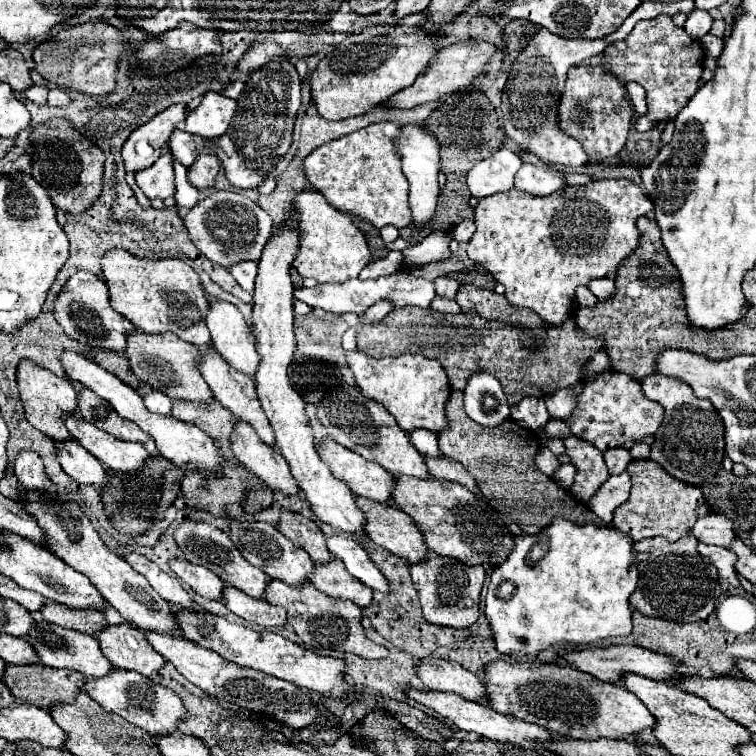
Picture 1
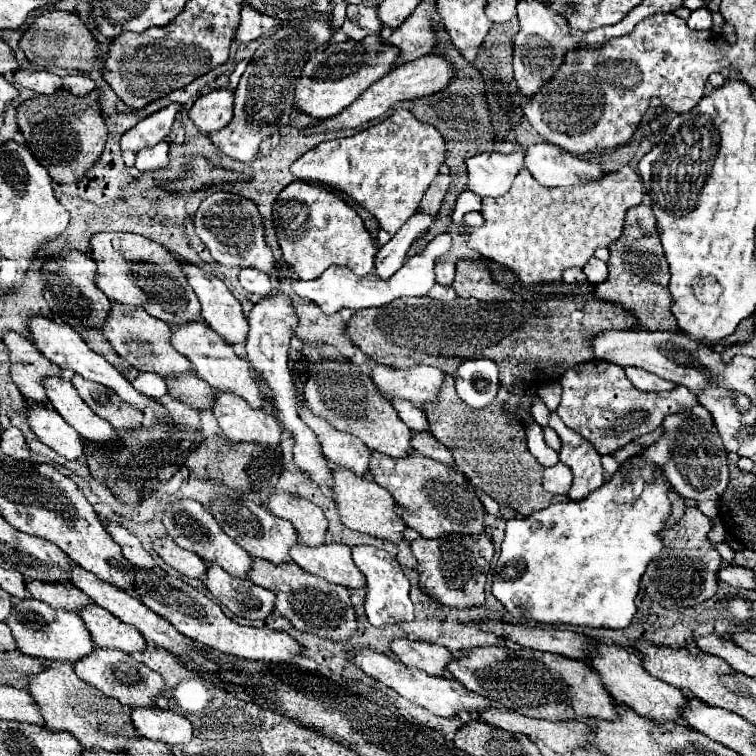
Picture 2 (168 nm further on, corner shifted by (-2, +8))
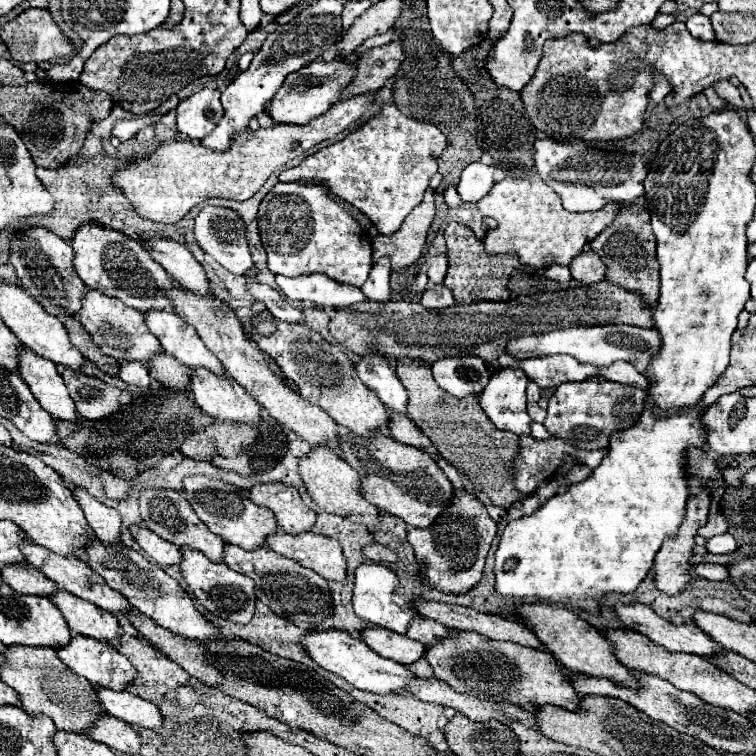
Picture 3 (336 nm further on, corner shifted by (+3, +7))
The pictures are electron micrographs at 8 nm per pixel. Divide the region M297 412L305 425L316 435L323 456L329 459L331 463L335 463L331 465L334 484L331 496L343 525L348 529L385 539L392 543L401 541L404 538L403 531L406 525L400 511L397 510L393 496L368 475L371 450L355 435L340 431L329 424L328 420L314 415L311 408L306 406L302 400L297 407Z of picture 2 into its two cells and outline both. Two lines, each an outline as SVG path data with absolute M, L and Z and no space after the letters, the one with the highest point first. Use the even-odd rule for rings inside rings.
M302 400L297 407L297 412L305 425L316 435L318 446L326 459L335 463L334 465L348 467L360 477L368 475L371 450L363 444L361 439L338 430L329 424L328 420L314 415L311 408Z
M331 465L331 471L334 484L331 496L345 527L392 543L397 543L404 538L405 522L400 511L397 510L393 496L384 487L378 485L369 475L364 477L355 475L348 467Z

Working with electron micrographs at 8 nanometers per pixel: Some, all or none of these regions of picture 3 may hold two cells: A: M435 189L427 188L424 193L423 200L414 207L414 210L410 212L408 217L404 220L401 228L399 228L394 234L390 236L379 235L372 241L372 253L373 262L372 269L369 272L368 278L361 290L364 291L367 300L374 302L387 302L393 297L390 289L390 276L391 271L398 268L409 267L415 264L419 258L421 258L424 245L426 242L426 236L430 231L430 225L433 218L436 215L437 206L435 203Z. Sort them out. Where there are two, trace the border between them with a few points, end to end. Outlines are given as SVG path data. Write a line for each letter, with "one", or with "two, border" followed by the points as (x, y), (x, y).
A: two, border (374, 262), (385, 255), (390, 261), (391, 270)

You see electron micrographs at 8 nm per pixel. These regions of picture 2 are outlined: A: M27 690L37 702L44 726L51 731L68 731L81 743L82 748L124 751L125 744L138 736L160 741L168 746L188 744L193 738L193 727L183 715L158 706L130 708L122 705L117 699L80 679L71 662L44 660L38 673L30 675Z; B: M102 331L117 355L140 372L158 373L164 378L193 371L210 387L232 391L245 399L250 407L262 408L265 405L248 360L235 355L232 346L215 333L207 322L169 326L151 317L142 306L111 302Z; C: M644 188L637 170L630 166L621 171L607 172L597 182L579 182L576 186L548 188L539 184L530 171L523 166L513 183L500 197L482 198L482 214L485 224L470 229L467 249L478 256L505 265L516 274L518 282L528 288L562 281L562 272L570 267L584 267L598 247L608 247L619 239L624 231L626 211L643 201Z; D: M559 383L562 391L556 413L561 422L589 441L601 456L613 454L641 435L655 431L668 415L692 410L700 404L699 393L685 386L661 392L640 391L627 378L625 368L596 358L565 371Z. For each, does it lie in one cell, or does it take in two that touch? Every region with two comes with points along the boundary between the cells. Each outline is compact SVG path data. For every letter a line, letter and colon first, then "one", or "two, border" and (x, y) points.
A: two, border (130, 708), (129, 720), (138, 735)
B: two, border (170, 326), (170, 344), (189, 361), (189, 366), (192, 370)
C: one
D: one

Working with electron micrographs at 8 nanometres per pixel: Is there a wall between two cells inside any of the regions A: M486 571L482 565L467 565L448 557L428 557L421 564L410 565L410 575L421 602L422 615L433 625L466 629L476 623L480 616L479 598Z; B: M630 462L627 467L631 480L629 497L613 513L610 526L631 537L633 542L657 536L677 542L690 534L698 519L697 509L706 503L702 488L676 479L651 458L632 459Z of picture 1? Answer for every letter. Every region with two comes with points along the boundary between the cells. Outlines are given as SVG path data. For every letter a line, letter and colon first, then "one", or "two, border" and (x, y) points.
A: one
B: one

